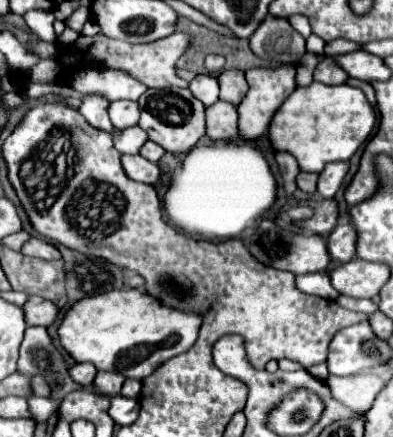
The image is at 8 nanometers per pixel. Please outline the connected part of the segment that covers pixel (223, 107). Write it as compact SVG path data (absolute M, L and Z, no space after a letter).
M218 101L206 109L206 135L212 141L228 141L238 135L238 111L232 103Z

